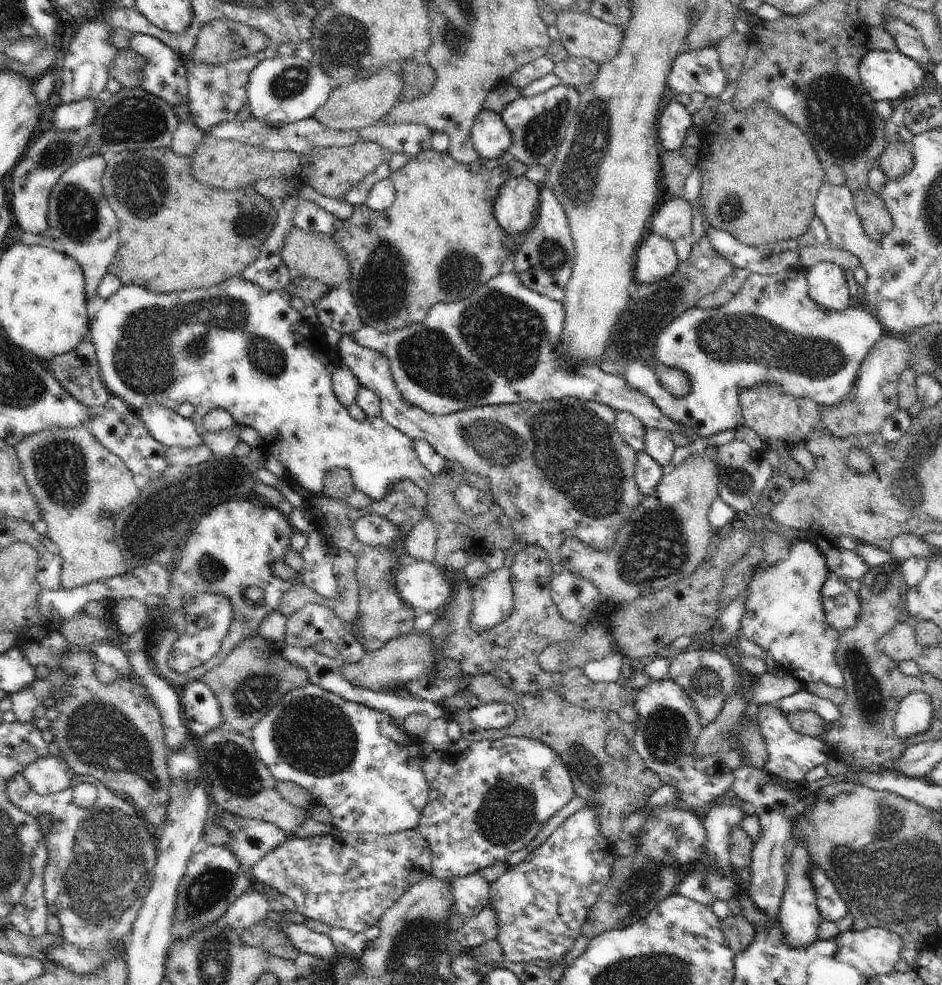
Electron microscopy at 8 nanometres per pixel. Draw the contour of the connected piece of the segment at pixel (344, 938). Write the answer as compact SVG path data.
M374 925L359 933L348 929L332 928L328 936L332 939L335 950L342 958L358 962L367 947L379 937L380 933L380 927Z

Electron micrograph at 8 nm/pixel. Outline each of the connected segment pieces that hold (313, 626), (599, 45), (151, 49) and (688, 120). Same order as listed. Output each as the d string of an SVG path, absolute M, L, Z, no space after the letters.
M317 604L306 605L288 617L282 646L308 648L322 642L322 640L330 640L340 650L340 655L336 657L338 662L357 663L366 653L364 646L353 635L351 628L340 621L336 612L331 608Z
M562 11L556 16L560 42L570 56L591 58L599 64L611 61L620 50L623 30L589 12Z
M135 33L129 48L147 60L138 86L163 98L172 106L188 101L187 70L170 47L155 37Z
M674 99L670 101L658 119L658 134L662 149L681 149L681 144L692 126L694 122L689 106Z

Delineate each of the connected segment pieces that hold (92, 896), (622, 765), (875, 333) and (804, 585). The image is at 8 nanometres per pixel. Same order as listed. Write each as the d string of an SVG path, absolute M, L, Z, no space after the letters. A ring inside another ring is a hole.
M18 773L8 781L5 793L19 809L36 818L42 813L52 813L51 817L55 820L47 830L49 845L44 867L44 896L49 914L57 916L62 923L62 938L68 940L68 936L84 936L84 940L97 940L100 943L127 942L145 896L152 888L157 863L152 846L153 831L136 814L134 807L92 775L75 775L65 791L55 795L41 795L28 784L24 775ZM82 783L93 784L98 789L96 802L87 809L80 808L73 798L74 788Z
M492 672L482 674L482 676L474 674L468 680L469 685L460 695L454 695L442 701L442 706L452 719L459 719L464 723L469 711L488 703L509 704L515 708L517 718L504 730L485 729L474 732L472 728L462 726L461 738L474 742L482 738L496 741L496 738L528 737L545 742L561 756L562 762L569 768L576 796L600 806L601 831L612 845L620 838L624 820L632 813L644 808L650 795L663 785L661 778L646 766L645 760L633 748L636 724L622 724L620 732L622 736L628 738L632 753L624 761L618 761L604 751L608 742L608 732L610 732L606 726L608 714L605 712L589 711L574 706L552 689L544 689L534 695L517 693L515 690L502 686L492 676Z
M798 268L786 269L775 275L751 272L740 290L726 304L714 309L693 306L679 314L659 334L653 360L656 364L662 362L687 374L691 389L686 396L672 396L659 383L654 369L650 370L648 365L643 366L642 359L632 359L626 364L604 361L600 368L612 375L622 376L632 390L650 397L664 416L691 428L703 438L724 430L743 429L744 420L740 417L738 395L743 390L756 389L761 385L773 385L776 389L781 389L784 395L797 399L810 397L822 406L836 405L838 401L847 400L854 389L864 357L886 330L878 317L859 300L842 312L823 309L822 305L810 298L805 273Z
M793 538L787 558L779 559L773 566L767 568L762 568L762 563L758 564L760 567L754 569L751 581L745 590L747 601L742 615L741 630L743 635L754 644L764 648L775 664L787 675L799 678L805 683L822 681L840 688L844 686L845 680L837 663L835 652L841 633L834 630L825 619L821 590L831 572L822 545L825 544L820 544L816 540Z

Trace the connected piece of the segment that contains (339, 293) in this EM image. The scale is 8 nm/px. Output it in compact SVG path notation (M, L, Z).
M330 286L315 303L320 326L330 327L340 334L353 335L364 324L349 289Z

